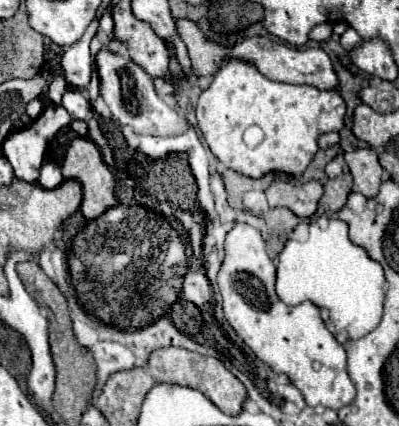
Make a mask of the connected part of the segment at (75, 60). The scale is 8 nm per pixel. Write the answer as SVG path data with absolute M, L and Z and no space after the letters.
M94 18L86 30L86 34L82 36L80 42L76 42L74 46L64 48L62 54L62 70L66 74L66 80L72 88L86 88L90 84L92 78L92 54L90 54L90 40L94 38L98 30L98 18Z

